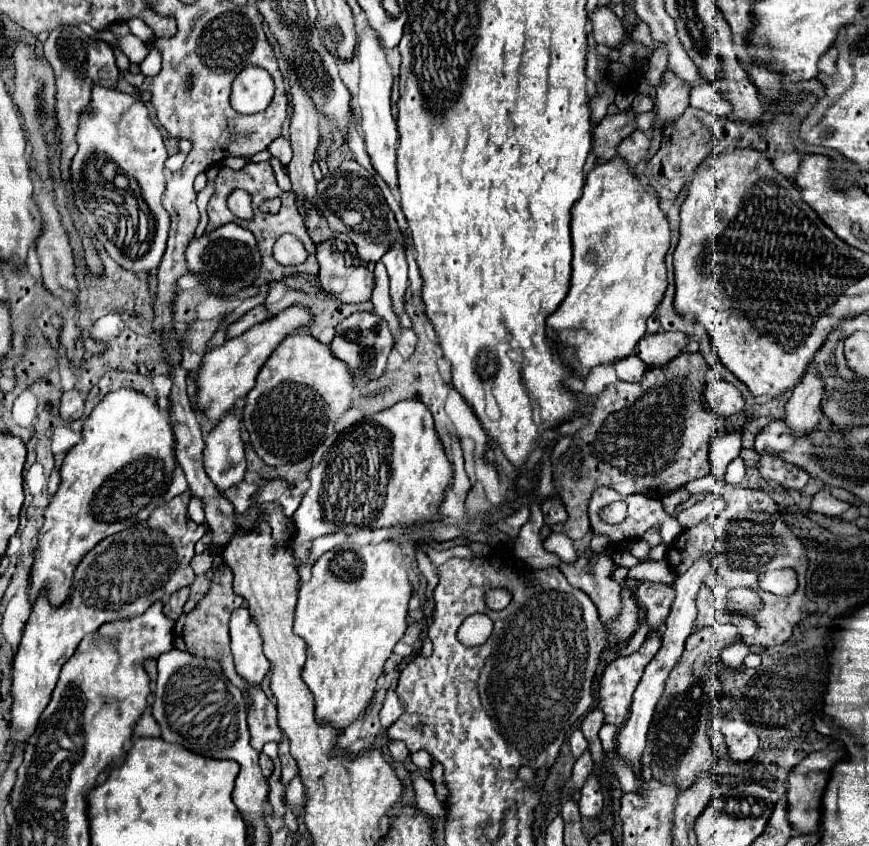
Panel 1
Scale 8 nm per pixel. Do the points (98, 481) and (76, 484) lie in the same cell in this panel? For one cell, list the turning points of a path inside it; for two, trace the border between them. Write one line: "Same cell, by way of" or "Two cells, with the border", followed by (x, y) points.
Same cell, by way of (86, 487)

